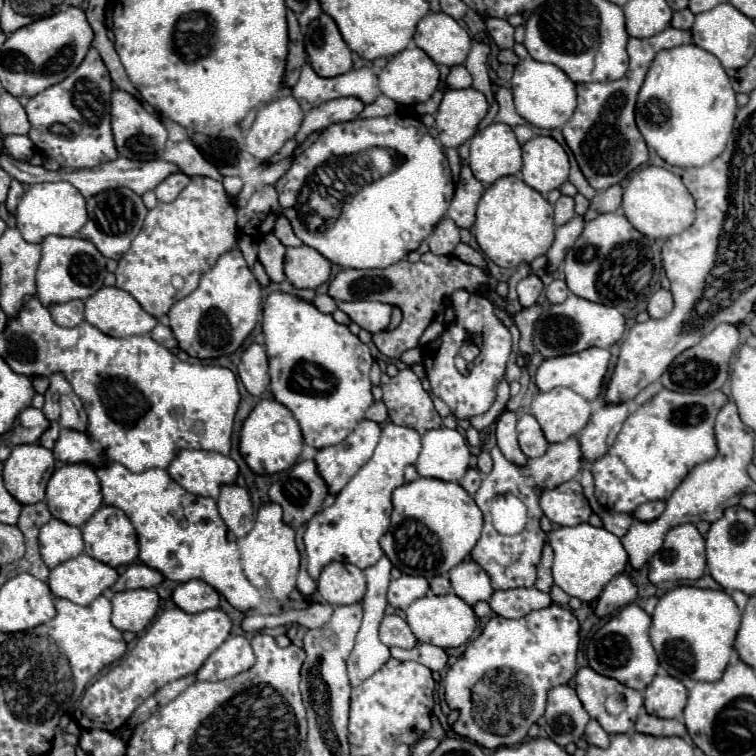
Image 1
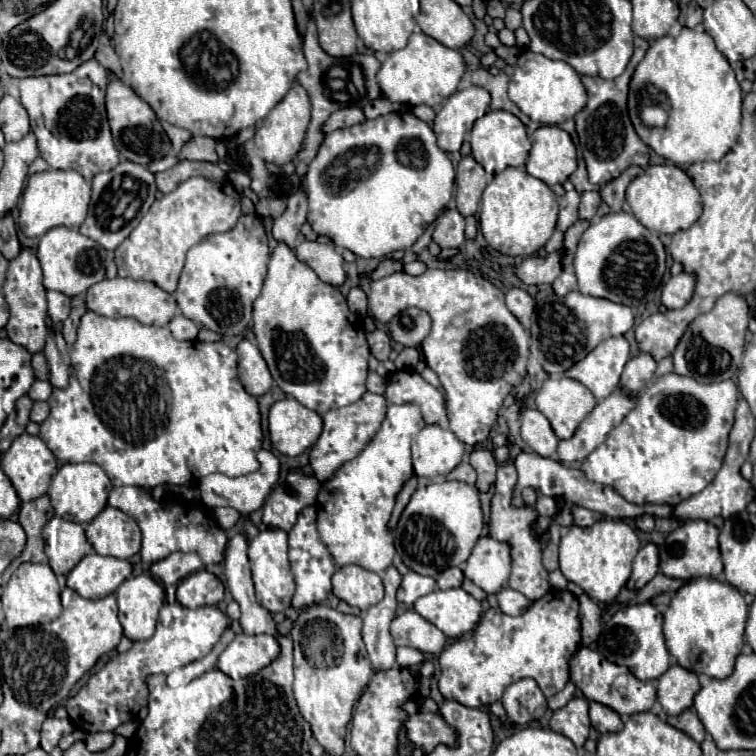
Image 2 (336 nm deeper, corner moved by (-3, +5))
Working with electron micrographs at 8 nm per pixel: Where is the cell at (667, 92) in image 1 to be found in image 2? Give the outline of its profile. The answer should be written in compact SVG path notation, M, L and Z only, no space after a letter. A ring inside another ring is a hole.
M683 29L679 37L665 35L655 39L647 49L645 59L637 65L631 85L629 85L629 113L639 137L661 157L673 161L675 165L691 165L697 161L719 161L733 145L741 127L741 101L743 93L735 79L733 69L727 59L717 51L713 39L705 31ZM659 105L669 113L669 121L663 127L647 127L643 125L639 111L641 107Z

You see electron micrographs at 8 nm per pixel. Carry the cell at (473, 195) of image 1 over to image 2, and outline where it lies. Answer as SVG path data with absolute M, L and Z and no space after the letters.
M467 155L459 161L455 201L457 201L457 211L463 213L463 217L477 213L481 195L492 180L493 176L489 177L483 171L483 167L473 159L473 155Z

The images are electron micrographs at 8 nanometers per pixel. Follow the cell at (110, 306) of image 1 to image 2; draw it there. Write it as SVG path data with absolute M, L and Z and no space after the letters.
M103 279L99 285L91 285L91 289L85 293L85 305L97 315L103 317L131 317L139 321L141 325L167 325L177 315L177 303L175 297L163 289L159 289L155 283L149 281L135 281L135 279Z

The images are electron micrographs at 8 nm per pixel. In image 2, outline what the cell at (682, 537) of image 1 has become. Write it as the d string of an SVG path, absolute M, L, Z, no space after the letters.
M703 519L685 521L673 533L669 533L665 543L659 547L661 571L673 579L693 579L693 577L705 577L705 575L717 577L723 571L717 537L719 537L719 531L713 523L703 521Z

